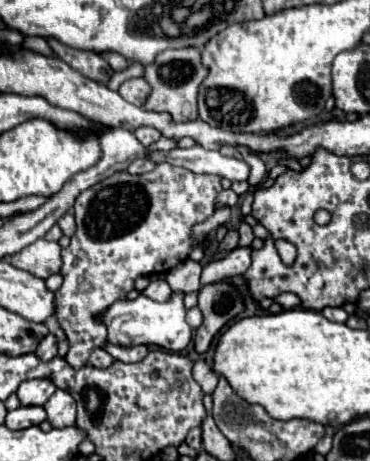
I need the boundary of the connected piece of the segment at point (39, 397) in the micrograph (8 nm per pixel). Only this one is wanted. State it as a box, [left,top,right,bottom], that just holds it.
[16,379,56,407]

